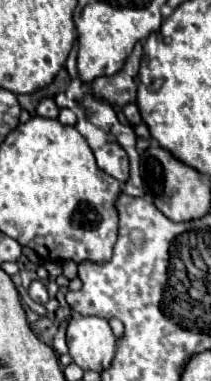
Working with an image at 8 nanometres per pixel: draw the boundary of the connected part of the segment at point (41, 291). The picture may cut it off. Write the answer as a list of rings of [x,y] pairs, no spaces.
[[[31,281],[29,285],[29,297],[37,303],[47,303],[49,301],[49,295],[47,295],[47,287],[41,283],[41,281]]]

